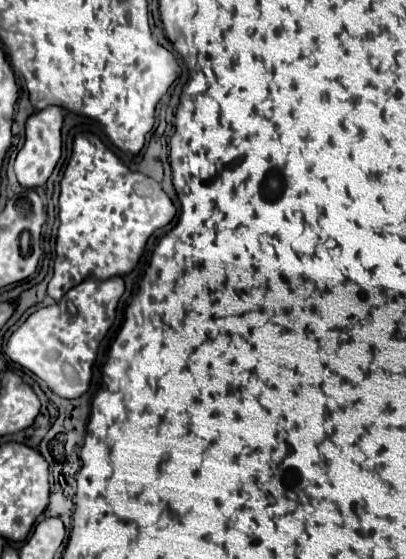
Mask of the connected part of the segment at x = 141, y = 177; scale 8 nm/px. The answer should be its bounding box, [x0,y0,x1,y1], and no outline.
[47,132,175,302]

